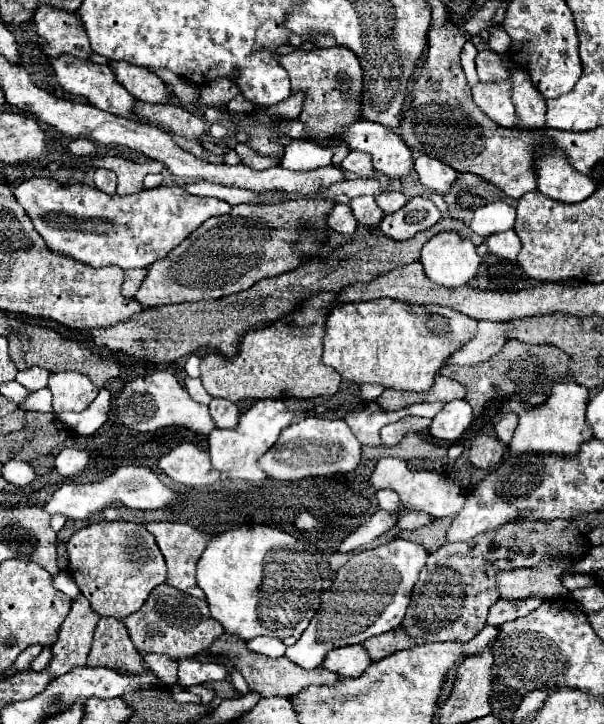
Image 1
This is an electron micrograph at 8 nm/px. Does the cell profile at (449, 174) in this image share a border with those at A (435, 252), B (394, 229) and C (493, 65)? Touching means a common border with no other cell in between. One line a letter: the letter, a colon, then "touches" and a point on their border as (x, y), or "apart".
A: apart
B: touches (435, 192)
C: apart

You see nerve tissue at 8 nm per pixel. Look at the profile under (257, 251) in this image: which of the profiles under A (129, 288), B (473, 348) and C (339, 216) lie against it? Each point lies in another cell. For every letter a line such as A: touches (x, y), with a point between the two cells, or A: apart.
A: touches (141, 283)
B: apart
C: touches (328, 215)

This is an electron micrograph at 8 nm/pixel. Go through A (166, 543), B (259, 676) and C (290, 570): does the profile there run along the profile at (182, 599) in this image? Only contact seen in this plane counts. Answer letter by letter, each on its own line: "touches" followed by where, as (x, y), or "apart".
A: touches (183, 591)
B: touches (210, 646)
C: touches (213, 617)

